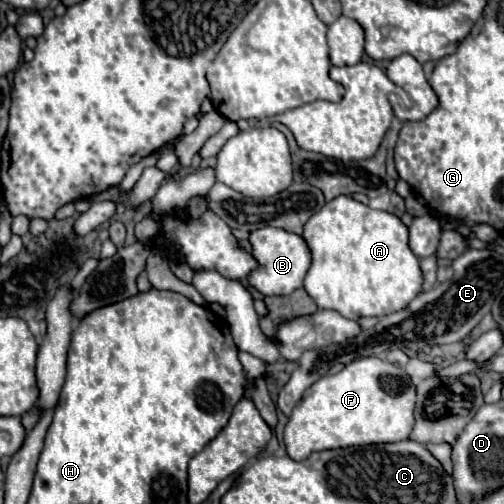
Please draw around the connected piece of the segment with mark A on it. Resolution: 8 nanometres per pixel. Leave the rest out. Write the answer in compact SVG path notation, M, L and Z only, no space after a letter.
M340 195L328 201L306 221L302 239L306 241L312 255L312 265L304 277L304 289L318 305L318 309L338 311L346 319L382 317L404 309L420 293L420 259L408 247L408 227L388 211L370 209L352 197Z

